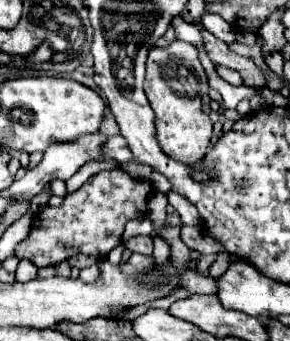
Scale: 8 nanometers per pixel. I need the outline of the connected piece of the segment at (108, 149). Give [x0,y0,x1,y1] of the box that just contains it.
[101,135,133,163]

